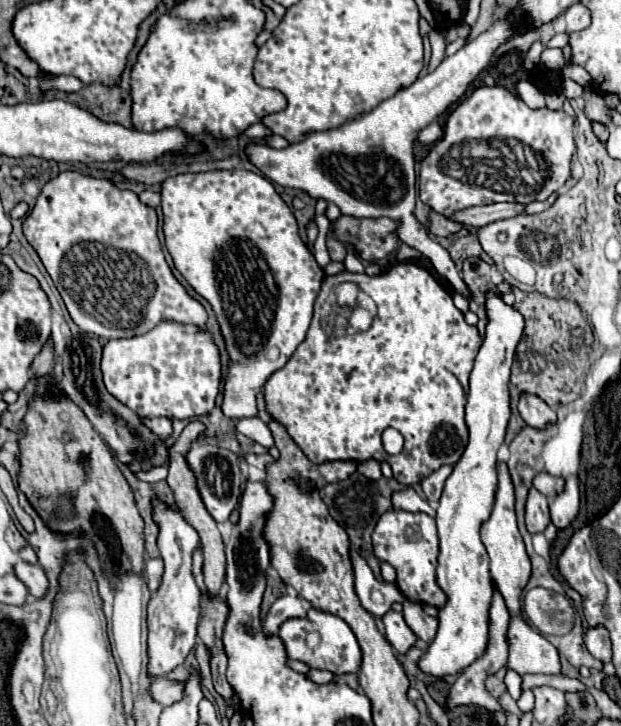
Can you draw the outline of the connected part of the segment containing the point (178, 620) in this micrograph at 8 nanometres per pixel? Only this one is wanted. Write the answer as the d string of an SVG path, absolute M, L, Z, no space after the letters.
M158 493L152 499L152 517L158 525L158 549L166 563L162 583L148 603L148 655L150 675L164 677L176 665L182 665L196 643L196 629L202 611L202 589L192 575L192 555L200 543L198 531L184 519L176 505L170 505Z

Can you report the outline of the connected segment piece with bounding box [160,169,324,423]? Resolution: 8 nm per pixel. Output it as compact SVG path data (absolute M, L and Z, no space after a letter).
M246 169L182 173L162 183L160 195L164 237L174 265L190 287L212 305L226 343L230 367L224 381L222 413L232 423L258 417L256 395L264 389L268 377L282 369L296 347L306 339L312 321L312 305L320 291L324 271L316 263L314 253L300 239L292 209L260 173Z

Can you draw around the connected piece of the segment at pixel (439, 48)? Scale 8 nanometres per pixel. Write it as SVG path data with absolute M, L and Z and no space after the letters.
M430 31L431 58L428 71L434 71L445 57L445 40L438 31Z

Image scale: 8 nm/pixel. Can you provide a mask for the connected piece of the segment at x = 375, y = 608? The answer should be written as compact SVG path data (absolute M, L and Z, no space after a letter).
M350 551L352 563L354 563L354 577L356 577L356 593L360 597L360 603L364 609L368 609L376 619L380 619L386 611L390 611L390 605L396 601L404 601L404 595L398 591L394 583L376 581L366 561L356 553Z

